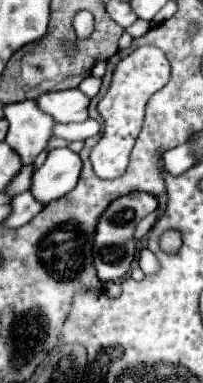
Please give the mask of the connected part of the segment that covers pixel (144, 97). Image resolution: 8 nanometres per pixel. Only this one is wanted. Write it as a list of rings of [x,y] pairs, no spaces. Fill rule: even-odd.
[[[138,47],[126,55],[114,69],[108,93],[98,103],[98,113],[104,119],[104,131],[100,141],[90,151],[90,161],[98,177],[114,179],[120,177],[128,167],[128,147],[134,145],[135,132],[141,130],[148,99],[168,83],[170,63],[156,47]]]

